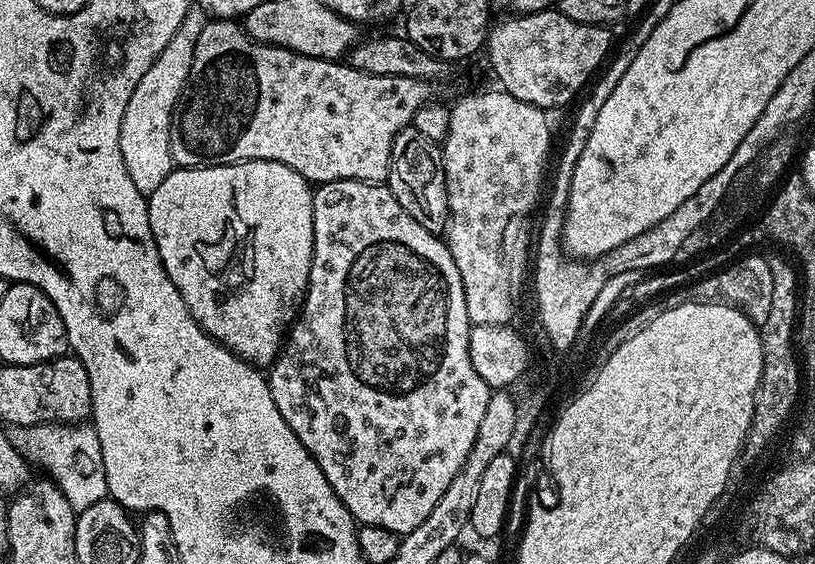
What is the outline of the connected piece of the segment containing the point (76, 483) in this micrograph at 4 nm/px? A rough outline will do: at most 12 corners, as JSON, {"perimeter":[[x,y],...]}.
{"perimeter":[[88,422],[17,427],[12,444],[83,506],[108,496]]}

